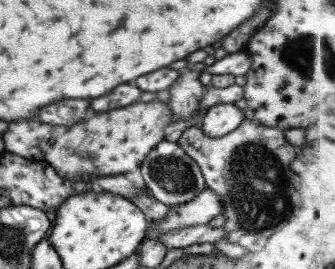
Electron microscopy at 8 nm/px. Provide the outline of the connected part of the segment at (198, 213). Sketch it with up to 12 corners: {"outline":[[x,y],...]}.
{"outline":[[205,188],[171,205],[155,221],[157,236],[183,225],[207,224],[221,214],[219,194]]}

